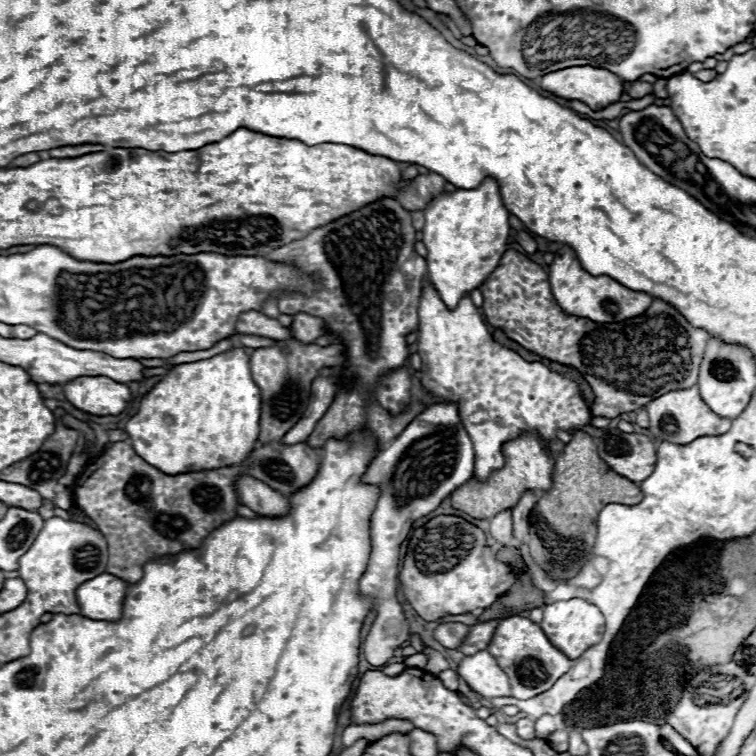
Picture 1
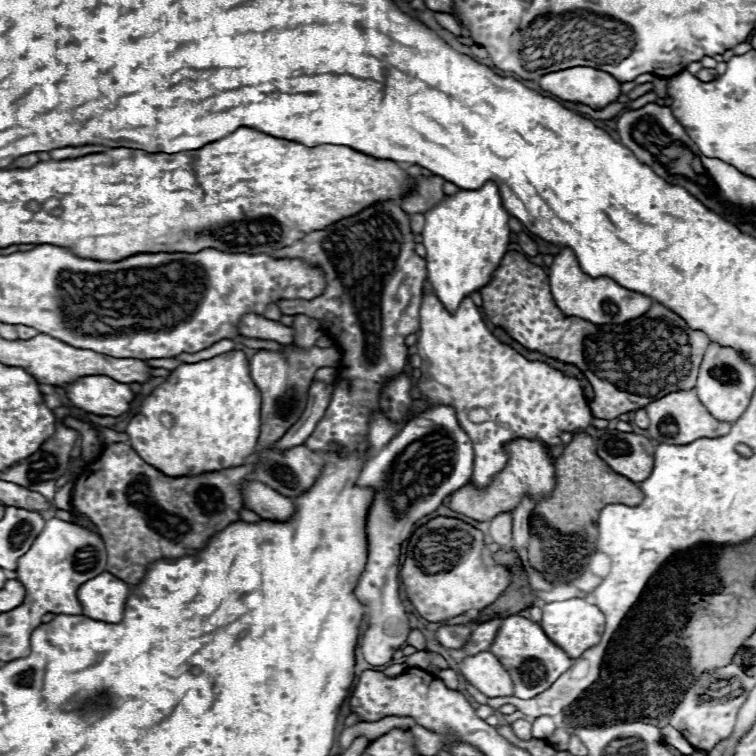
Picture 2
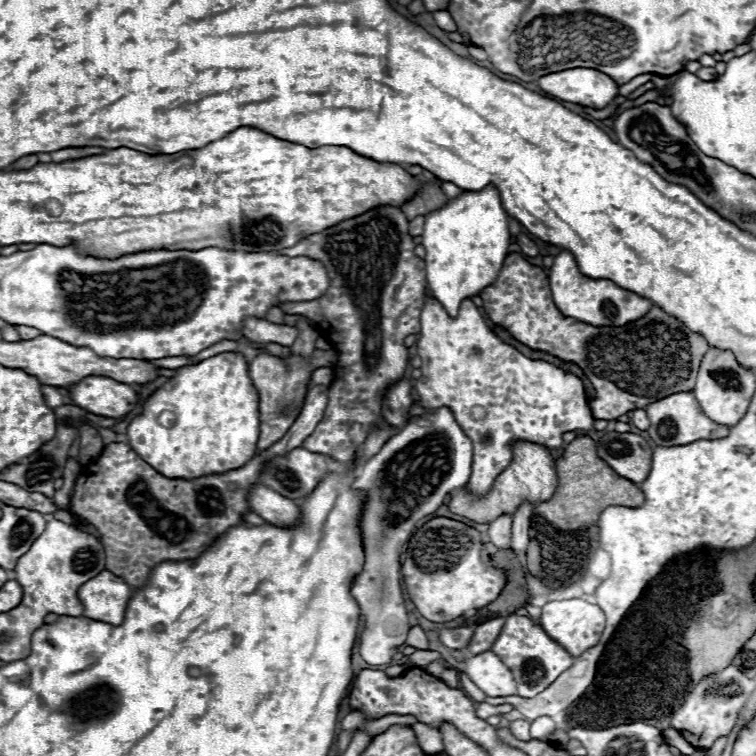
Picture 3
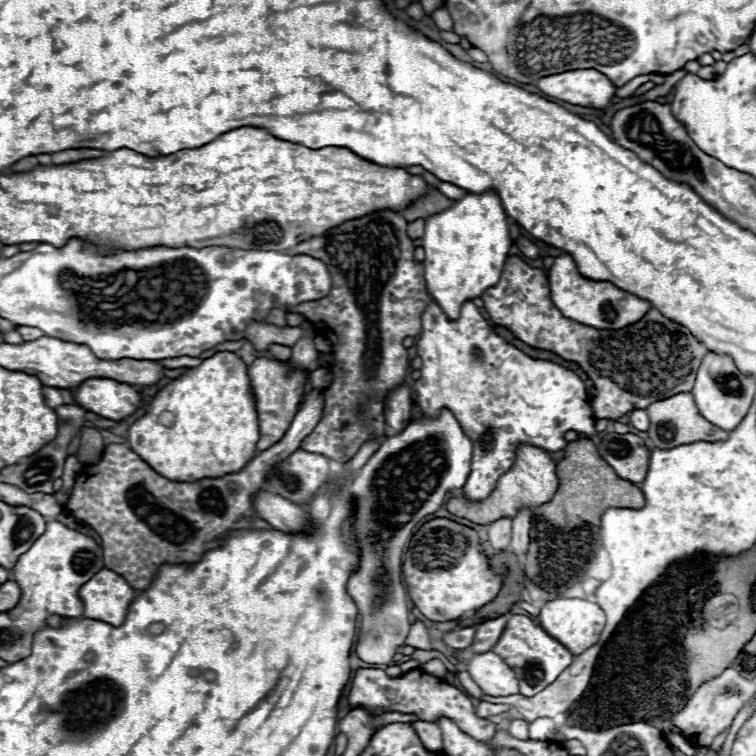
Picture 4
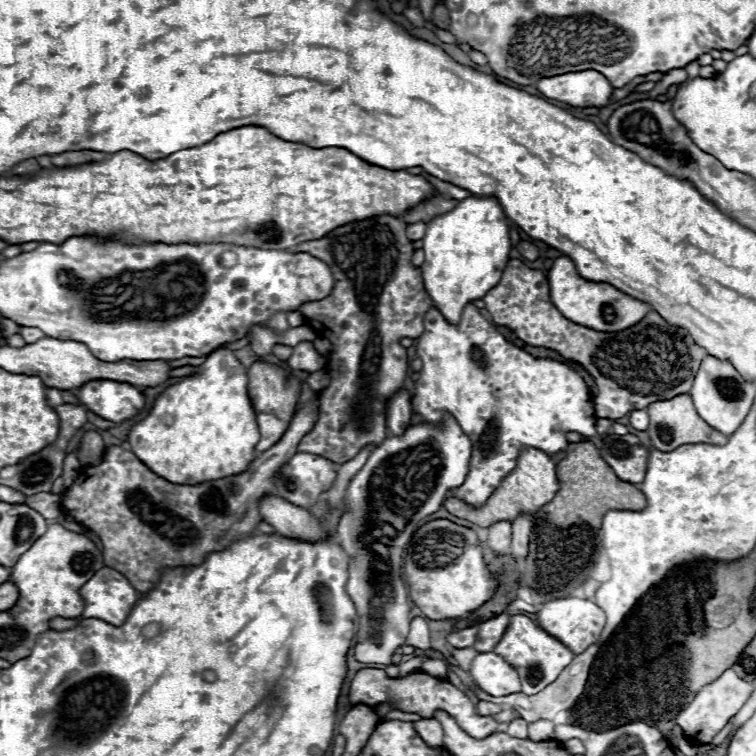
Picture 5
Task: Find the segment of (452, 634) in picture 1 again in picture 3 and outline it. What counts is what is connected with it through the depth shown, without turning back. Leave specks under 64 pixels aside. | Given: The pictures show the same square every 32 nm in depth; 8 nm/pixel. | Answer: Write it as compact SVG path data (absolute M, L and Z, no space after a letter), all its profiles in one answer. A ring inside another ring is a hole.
M462 626L462 628L452 628L452 630L442 630L440 640L444 646L460 650L460 648L468 646L468 642L472 640L472 634L474 634L474 628Z

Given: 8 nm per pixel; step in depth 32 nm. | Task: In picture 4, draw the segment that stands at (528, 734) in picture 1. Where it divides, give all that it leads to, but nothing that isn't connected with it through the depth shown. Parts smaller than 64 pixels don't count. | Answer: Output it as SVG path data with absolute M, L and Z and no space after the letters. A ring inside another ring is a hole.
M512 720L508 726L508 734L512 734L514 738L526 740L528 738L528 722L526 720Z

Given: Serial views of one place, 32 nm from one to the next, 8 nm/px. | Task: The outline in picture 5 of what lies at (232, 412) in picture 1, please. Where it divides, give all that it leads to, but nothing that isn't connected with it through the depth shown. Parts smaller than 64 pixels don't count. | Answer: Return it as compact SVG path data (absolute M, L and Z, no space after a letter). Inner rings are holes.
M228 348L214 350L200 366L202 372L168 386L154 402L150 414L138 422L128 434L128 446L154 474L168 478L168 482L212 482L212 478L226 478L228 474L242 474L256 458L256 442L260 438L256 414L248 400L248 374Z

